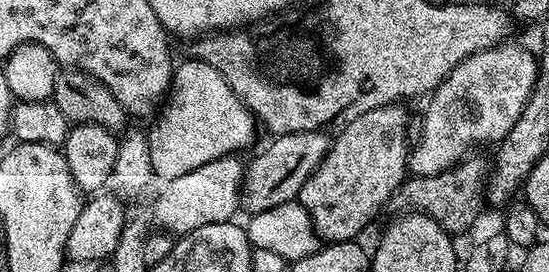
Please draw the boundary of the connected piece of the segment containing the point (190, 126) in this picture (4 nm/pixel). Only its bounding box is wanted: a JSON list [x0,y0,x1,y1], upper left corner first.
[146,57,257,181]

